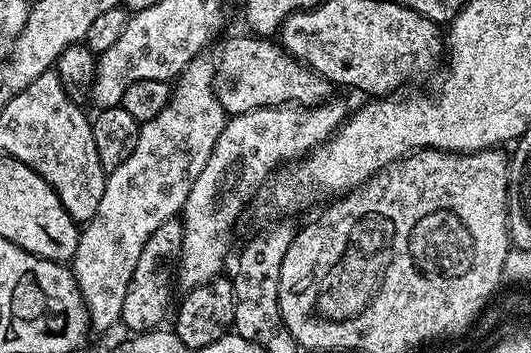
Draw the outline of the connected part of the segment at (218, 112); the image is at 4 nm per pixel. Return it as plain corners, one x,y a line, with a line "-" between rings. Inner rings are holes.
205,57
192,59
172,84
169,103
163,113
141,124
139,141
135,141
135,153
131,153
119,169
106,174
99,209
95,209
95,217
84,224
77,251
71,260
71,270
85,302
89,326
94,332
109,331
121,323
127,285
131,285
131,273
135,273
135,265
139,262
139,253
143,253
143,245
147,245
147,237
151,237
163,221
184,212
191,185
195,185
199,173
203,173
203,165
207,165
207,157
211,157
211,149
215,149
215,141
219,141
219,133
225,128
227,116
223,105
217,100
217,94
213,92
214,70
214,64
210,60
208,63

